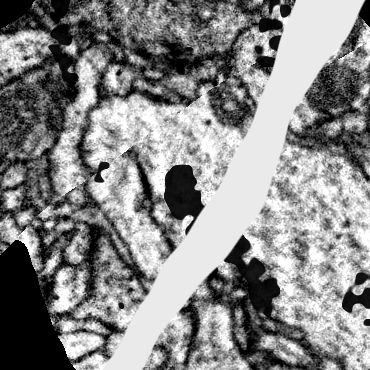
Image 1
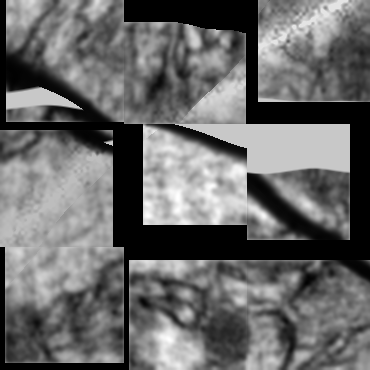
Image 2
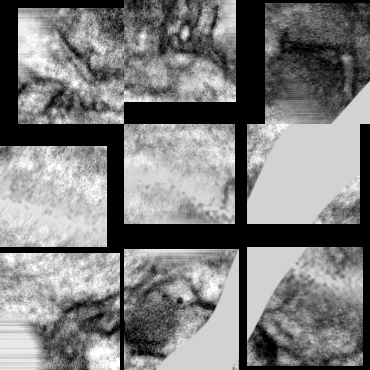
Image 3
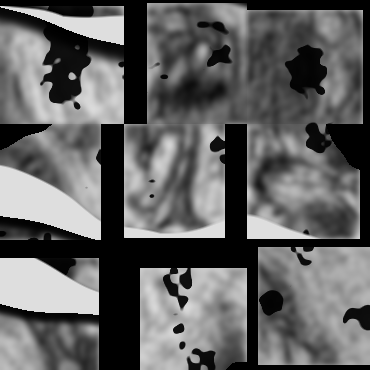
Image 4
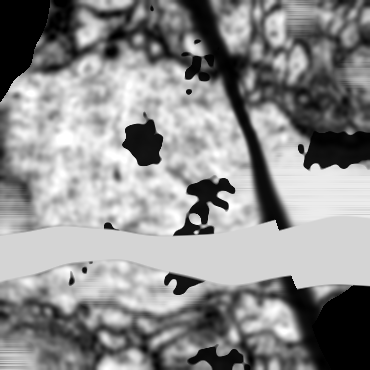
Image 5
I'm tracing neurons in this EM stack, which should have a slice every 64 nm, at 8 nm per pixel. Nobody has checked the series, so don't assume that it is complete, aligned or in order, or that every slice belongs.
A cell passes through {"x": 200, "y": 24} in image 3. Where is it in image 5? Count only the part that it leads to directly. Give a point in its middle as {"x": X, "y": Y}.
{"x": 279, "y": 65}

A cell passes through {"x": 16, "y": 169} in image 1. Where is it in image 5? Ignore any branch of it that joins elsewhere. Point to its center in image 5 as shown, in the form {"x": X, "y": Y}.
{"x": 299, "y": 59}

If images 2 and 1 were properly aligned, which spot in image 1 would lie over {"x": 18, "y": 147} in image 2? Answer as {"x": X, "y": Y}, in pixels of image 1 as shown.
{"x": 284, "y": 327}

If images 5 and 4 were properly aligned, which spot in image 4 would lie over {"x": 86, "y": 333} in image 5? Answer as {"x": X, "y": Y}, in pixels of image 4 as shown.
{"x": 80, "y": 364}

